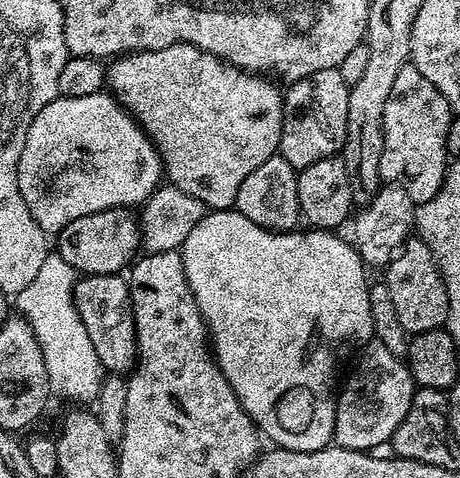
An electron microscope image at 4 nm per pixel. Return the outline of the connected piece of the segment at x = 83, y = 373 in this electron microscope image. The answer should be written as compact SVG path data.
M57 253L47 254L44 265L40 265L40 273L32 277L32 281L16 296L16 307L21 318L34 331L40 349L44 353L44 365L48 369L48 381L51 392L55 396L63 395L66 399L93 400L101 389L104 378L104 368L96 349L92 345L92 337L88 337L88 329L84 329L84 321L80 319L75 303L76 270L68 261L64 261Z

